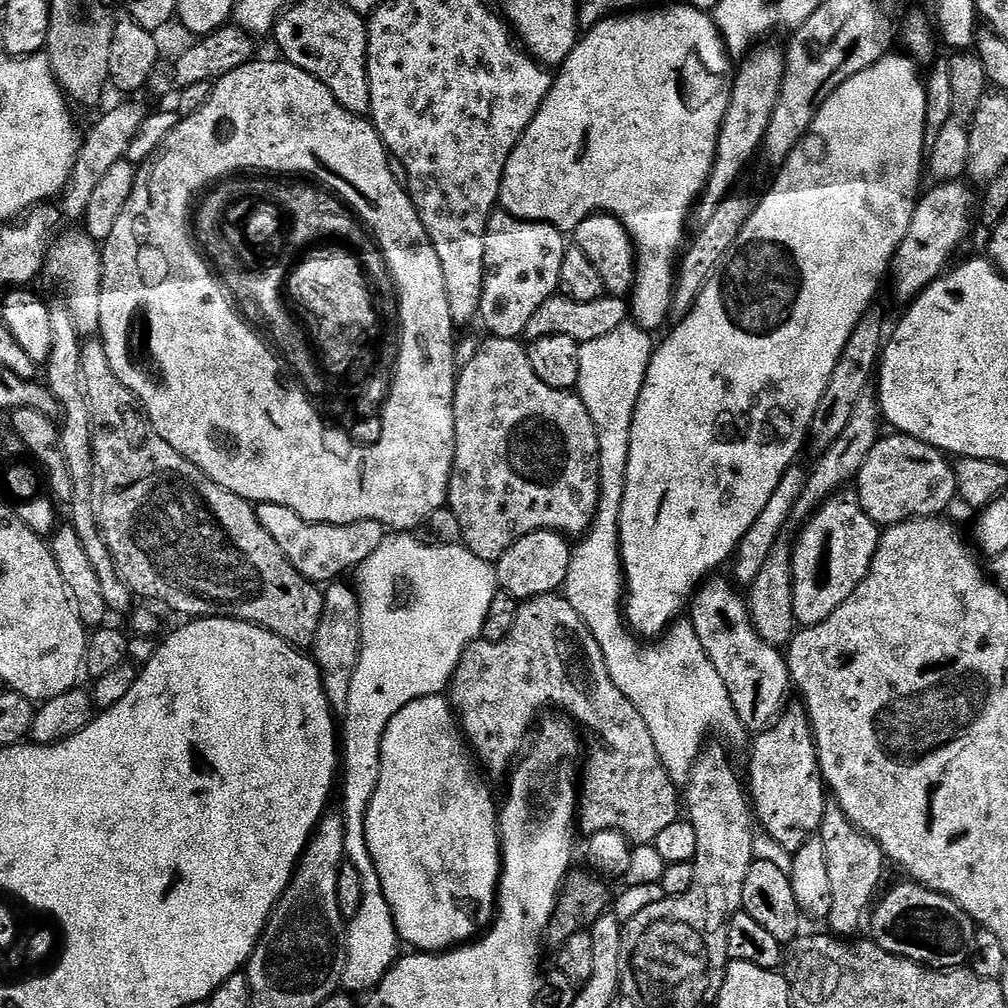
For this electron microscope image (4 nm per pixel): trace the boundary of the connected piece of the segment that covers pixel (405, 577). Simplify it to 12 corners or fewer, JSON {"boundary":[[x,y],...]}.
{"boundary":[[385,535],[355,569],[360,661],[342,713],[348,994],[402,941],[366,842],[390,718],[451,685],[495,567]]}

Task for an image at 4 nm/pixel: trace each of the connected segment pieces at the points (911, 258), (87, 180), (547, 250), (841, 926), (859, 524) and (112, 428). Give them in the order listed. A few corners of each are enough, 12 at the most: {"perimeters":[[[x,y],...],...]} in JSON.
{"perimeters":[[[972,192],[923,193],[892,259],[907,306],[943,276],[974,216]],[[110,109],[86,132],[59,201],[79,221],[114,162],[127,157],[149,109]],[[493,211],[479,315],[523,337],[557,295],[566,247],[553,224]],[[829,802],[826,846],[832,905],[826,924],[851,937],[873,907],[886,857]],[[851,495],[808,517],[792,549],[797,625],[864,581],[881,529]],[[82,343],[100,533],[137,597],[311,649],[323,591]]]}

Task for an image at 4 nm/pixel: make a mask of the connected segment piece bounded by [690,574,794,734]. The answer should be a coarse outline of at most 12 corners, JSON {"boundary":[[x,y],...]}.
{"boundary":[[716,574],[690,619],[749,733],[780,719],[794,685],[747,599]]}

